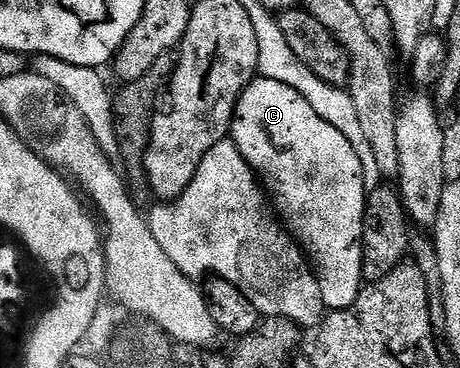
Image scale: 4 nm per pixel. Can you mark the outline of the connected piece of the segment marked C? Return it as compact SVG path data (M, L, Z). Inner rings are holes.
M262 78L252 80L251 85L241 94L235 107L235 116L231 119L229 136L261 181L270 203L277 209L283 227L291 233L315 269L324 309L353 306L365 287L363 215L369 189L363 185L361 158L357 158L357 150L353 150L349 138L325 122L325 118L321 118L321 114L317 114L317 110L313 110L313 106L309 106L301 94L297 94L297 90L281 82Z

